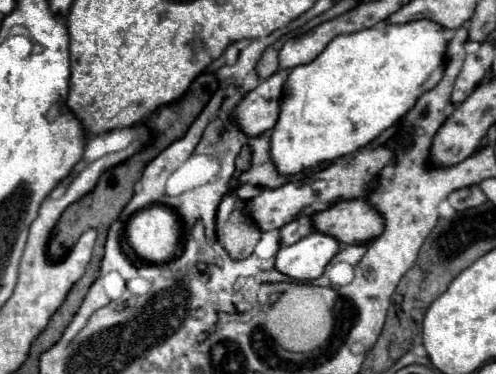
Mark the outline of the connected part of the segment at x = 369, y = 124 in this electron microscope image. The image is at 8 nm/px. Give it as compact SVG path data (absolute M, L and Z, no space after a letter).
M422 18L408 24L386 24L352 34L340 34L324 48L316 60L292 68L284 84L280 120L270 136L270 158L276 164L278 172L296 174L300 170L332 162L342 156L350 156L358 148L378 138L416 104L420 94L432 90L440 82L446 68L446 44L446 28Z

